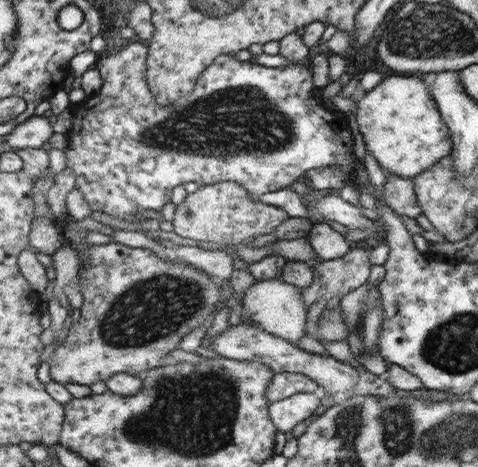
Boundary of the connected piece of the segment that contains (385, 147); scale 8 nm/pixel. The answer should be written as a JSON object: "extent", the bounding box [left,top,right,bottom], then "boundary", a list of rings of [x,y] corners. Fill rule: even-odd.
{"extent":[355,76,452,179],"boundary":[[[413,76],[383,77],[370,91],[356,101],[355,123],[364,141],[365,149],[375,158],[378,166],[400,178],[413,179],[435,163],[444,160],[452,151],[450,131],[440,117],[439,107],[431,96],[428,80],[420,80]]]}

